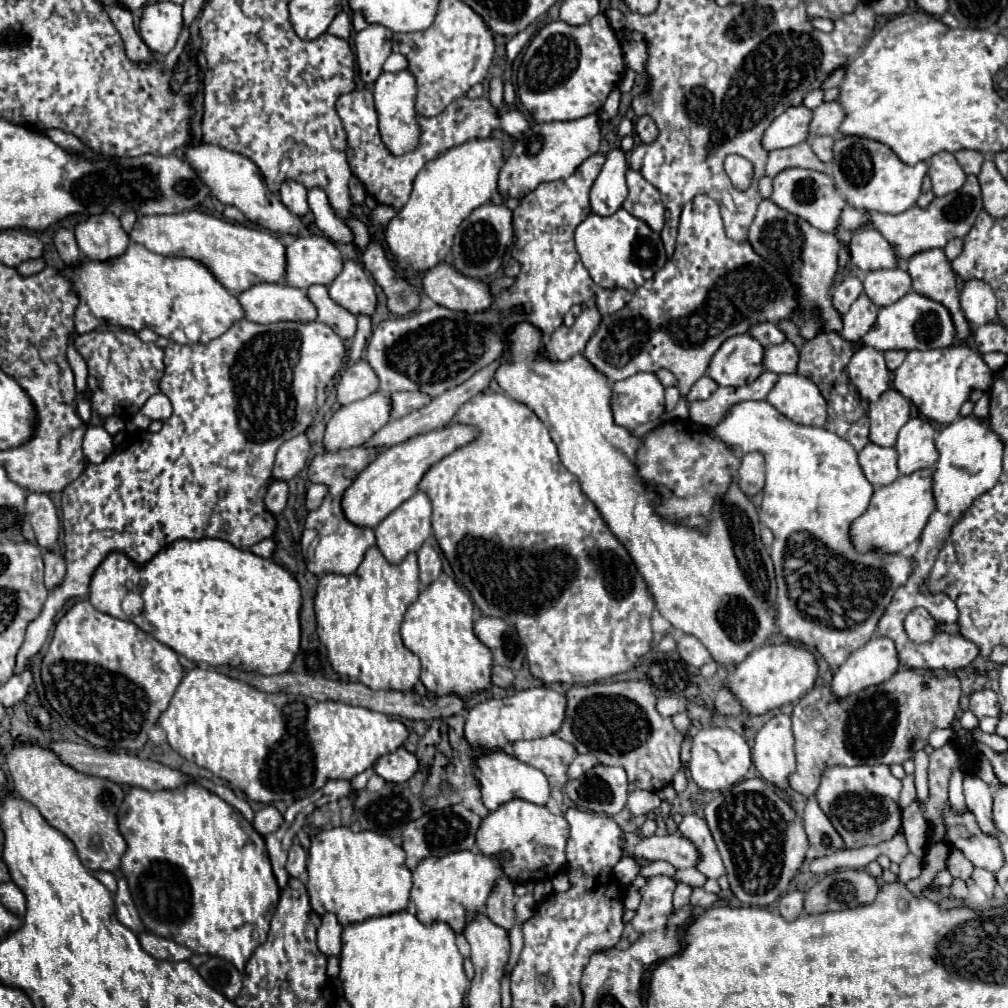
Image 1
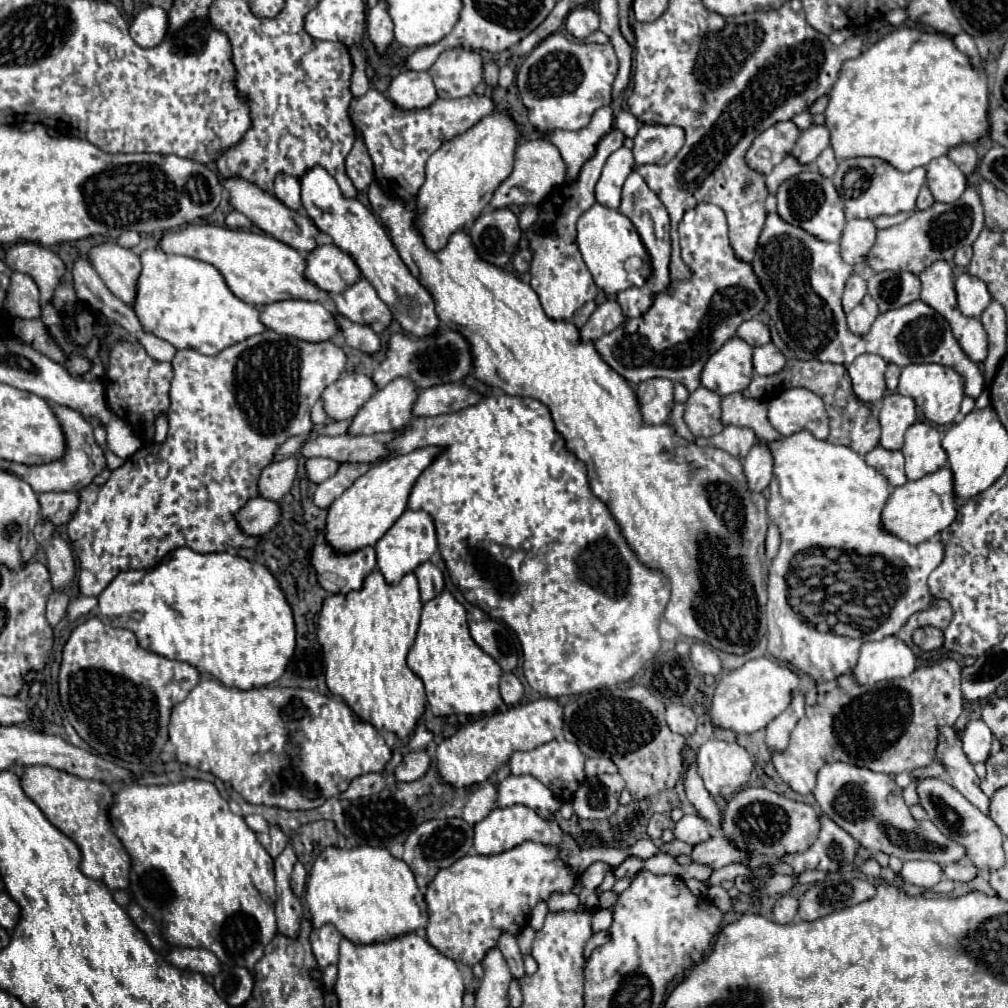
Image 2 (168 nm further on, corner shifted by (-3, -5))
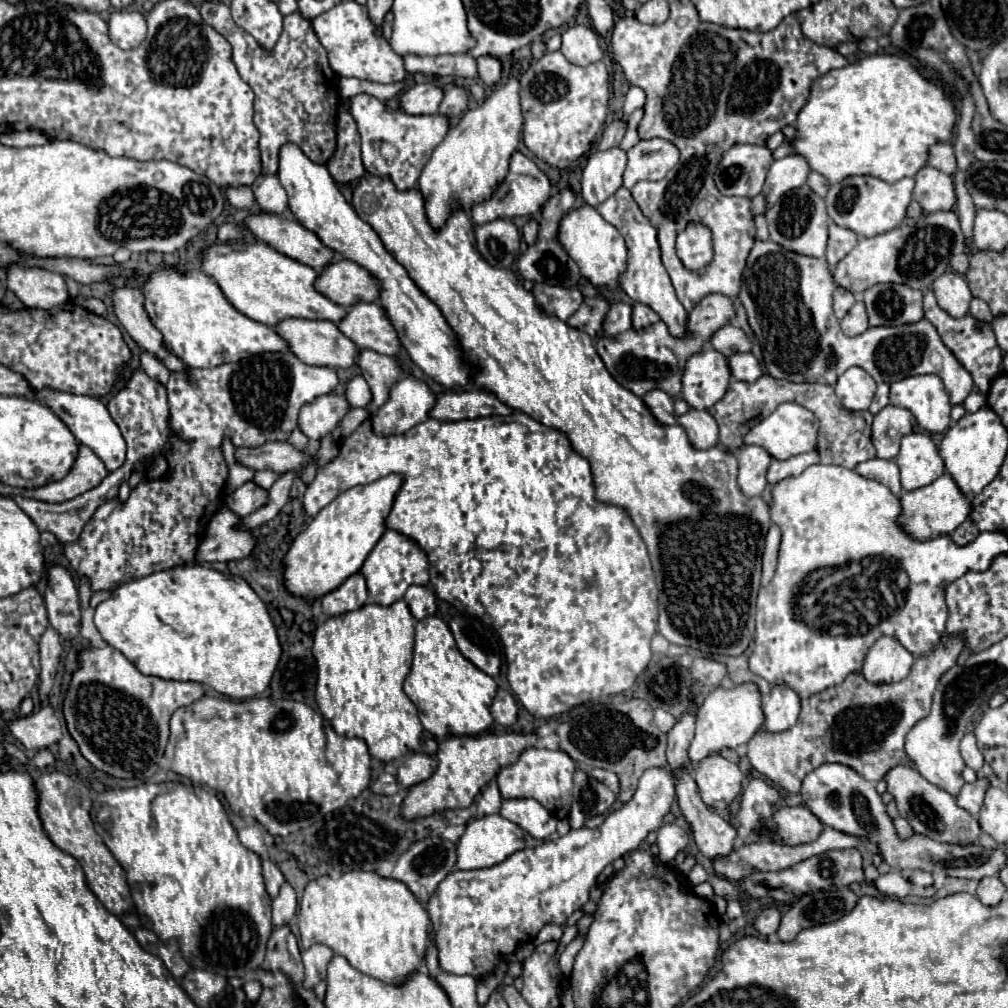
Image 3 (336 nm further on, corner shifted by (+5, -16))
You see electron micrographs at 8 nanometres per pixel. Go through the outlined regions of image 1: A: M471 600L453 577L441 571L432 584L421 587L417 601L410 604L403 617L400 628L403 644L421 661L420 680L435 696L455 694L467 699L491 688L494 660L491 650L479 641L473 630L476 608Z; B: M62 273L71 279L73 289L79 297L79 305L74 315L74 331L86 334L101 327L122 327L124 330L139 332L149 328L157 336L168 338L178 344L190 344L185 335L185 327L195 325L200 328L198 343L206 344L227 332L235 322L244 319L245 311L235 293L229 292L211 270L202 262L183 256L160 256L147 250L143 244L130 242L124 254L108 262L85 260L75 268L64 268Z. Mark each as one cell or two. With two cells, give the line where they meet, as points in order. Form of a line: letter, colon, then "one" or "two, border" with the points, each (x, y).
A: one
B: one

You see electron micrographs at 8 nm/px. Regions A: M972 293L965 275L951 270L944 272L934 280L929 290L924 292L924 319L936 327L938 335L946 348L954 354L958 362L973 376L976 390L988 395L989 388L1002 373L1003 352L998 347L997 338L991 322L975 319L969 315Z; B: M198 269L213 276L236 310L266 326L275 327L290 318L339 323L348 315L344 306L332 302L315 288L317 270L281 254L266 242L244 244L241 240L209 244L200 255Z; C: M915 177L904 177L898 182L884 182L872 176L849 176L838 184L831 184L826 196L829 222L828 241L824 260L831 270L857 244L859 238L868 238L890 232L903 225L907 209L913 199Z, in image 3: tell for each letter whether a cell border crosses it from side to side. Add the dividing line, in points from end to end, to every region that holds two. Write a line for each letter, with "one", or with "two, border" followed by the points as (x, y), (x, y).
A: two, border (930, 287), (936, 302), (950, 315), (953, 317), (968, 315)
B: one
C: two, border (829, 219), (838, 226), (847, 227), (859, 237)

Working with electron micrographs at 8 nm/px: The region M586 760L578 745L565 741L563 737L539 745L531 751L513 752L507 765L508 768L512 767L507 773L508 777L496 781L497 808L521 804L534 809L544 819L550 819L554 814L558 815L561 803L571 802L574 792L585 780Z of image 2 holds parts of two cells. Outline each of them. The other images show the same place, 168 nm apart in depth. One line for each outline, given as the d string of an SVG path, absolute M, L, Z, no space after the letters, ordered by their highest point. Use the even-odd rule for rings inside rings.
M559 737L549 743L539 745L536 749L531 749L531 751L513 752L507 767L512 767L512 769L509 769L509 773L514 775L533 775L552 791L556 800L571 802L574 792L578 790L578 786L585 780L586 760L586 756L580 751L578 745Z
M507 773L506 779L496 781L497 784L497 808L512 805L526 805L534 809L540 817L550 819L560 810L561 803L546 785L533 775L514 775Z

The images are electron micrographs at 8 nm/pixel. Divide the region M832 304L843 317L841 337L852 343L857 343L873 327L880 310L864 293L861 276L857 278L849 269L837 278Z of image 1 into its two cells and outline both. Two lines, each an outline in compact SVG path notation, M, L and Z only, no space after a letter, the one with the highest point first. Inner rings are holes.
M847 269L842 277L837 278L832 294L832 304L839 311L841 317L847 314L851 304L857 300L861 293L864 293L861 276L857 278L855 274L851 274Z
M861 293L857 300L851 304L847 314L842 316L843 330L840 335L848 342L857 343L857 340L865 336L877 320L879 308L868 298L867 294Z

